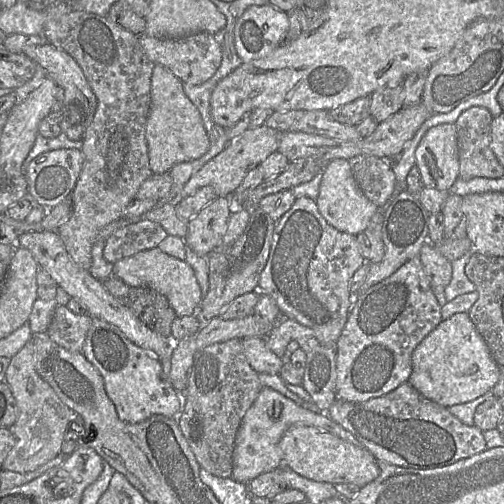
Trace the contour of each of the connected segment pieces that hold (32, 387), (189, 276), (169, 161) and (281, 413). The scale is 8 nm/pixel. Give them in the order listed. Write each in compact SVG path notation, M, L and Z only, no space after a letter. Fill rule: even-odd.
M32 338L11 359L6 371L9 385L18 407L18 417L11 430L15 443L2 464L2 470L27 473L39 469L60 454L69 423L78 417L56 395L52 387L36 371L35 346Z
M159 248L144 250L119 260L113 266L113 276L130 287L149 287L164 295L178 317L193 316L203 299L193 268L186 260L169 256Z
M155 64L151 77L151 102L146 122L149 165L154 174L164 174L178 163L201 157L210 141L201 114L184 91L183 82L169 69Z
M263 388L243 417L237 432L232 457L232 478L239 483L248 484L261 474L281 468L283 458L279 442L284 433L292 426L314 427L353 445L359 445L358 440L350 432L333 422L327 414L315 413L299 406L274 389Z

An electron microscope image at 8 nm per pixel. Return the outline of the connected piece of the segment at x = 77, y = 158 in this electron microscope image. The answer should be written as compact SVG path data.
M58 149L35 158L26 170L28 195L46 209L52 209L70 196L84 161L81 150Z

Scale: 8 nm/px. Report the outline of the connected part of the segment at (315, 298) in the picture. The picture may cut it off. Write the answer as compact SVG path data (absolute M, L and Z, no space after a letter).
M296 197L291 208L276 222L258 291L271 296L288 319L313 330L321 345L336 348L354 303L351 279L364 263L354 235L331 226L321 215L315 200Z

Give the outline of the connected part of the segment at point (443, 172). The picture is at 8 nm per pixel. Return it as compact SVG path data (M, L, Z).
M443 123L428 129L415 158L424 187L448 191L460 172L456 124Z

